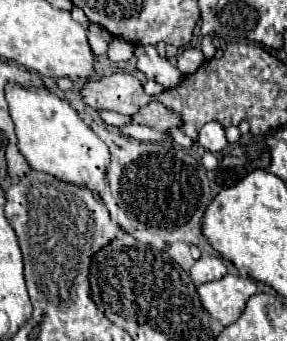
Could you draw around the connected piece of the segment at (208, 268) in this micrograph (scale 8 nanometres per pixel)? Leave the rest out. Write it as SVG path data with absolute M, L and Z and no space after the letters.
M201 257L195 261L189 273L195 283L207 283L207 281L217 281L223 275L227 275L227 267L221 257Z

